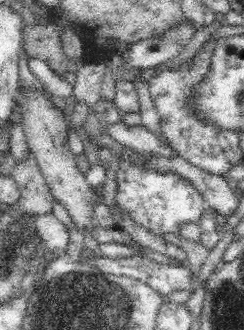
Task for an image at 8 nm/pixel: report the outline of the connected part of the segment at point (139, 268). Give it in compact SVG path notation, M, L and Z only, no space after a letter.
M93 255L92 260L84 260L81 258L81 263L87 263L96 269L102 269L104 272L114 274L116 276L128 276L136 280L141 280L149 284L158 294L167 298L174 290L190 290L193 283L192 275L188 267L182 268L179 266L166 266L158 264L158 262L149 260L147 257L130 256L130 258L119 259L104 259L99 255Z

